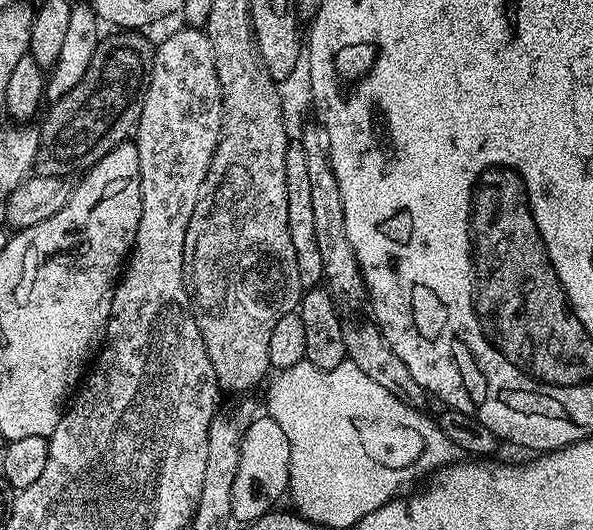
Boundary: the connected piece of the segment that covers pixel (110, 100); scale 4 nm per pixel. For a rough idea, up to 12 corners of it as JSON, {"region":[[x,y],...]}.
{"region":[[142,31],[103,36],[49,106],[33,172],[73,178],[135,136],[154,66]]}

